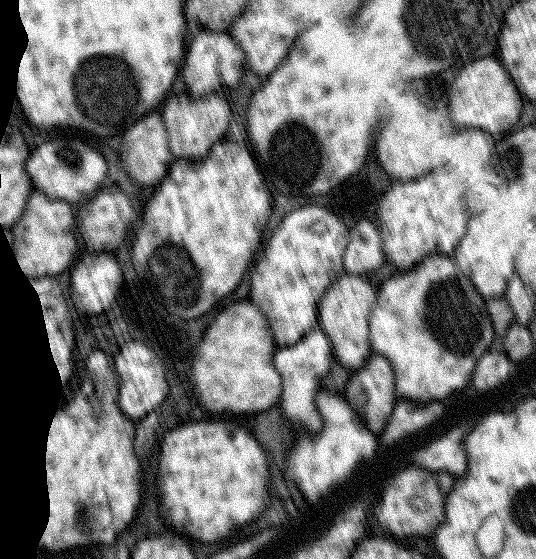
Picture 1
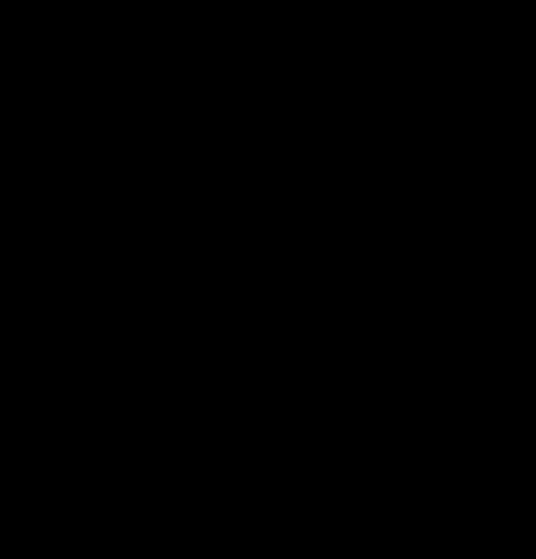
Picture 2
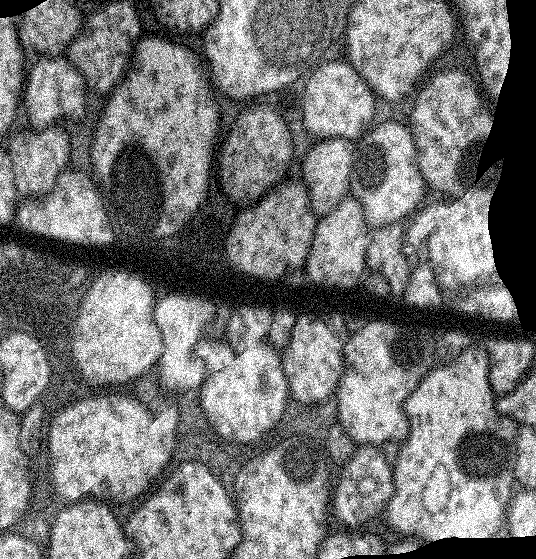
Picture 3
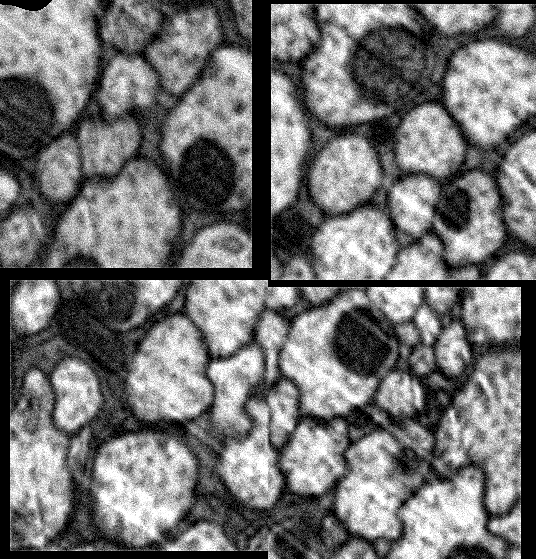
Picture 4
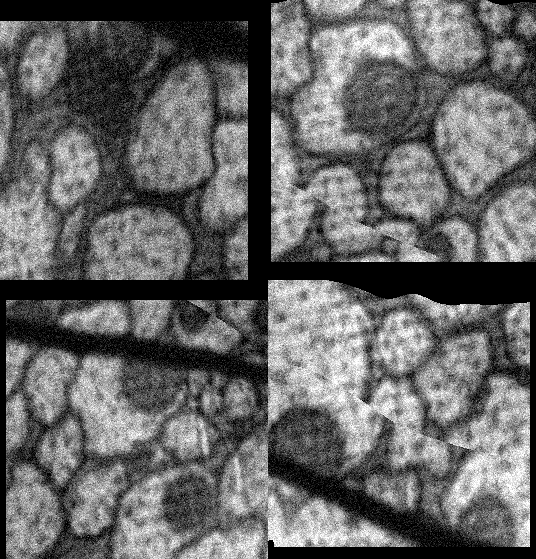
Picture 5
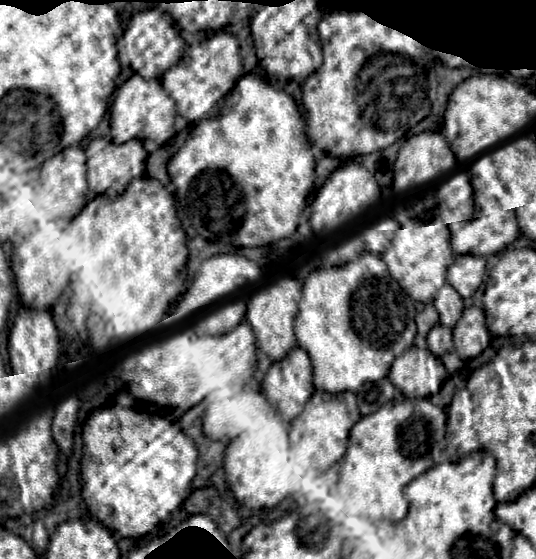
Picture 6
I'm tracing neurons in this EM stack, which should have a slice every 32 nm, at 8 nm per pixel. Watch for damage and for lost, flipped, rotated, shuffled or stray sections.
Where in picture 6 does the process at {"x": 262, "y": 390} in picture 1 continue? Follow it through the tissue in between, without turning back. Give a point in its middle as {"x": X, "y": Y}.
{"x": 167, "y": 364}

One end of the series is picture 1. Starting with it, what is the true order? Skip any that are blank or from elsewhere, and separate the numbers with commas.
1, 4, 3, 6, 5

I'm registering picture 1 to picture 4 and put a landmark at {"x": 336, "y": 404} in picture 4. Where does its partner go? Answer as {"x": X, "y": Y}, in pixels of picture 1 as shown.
{"x": 432, "y": 386}

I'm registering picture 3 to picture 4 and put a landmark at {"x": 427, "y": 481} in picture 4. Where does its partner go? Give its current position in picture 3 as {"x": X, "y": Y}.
{"x": 430, "y": 368}

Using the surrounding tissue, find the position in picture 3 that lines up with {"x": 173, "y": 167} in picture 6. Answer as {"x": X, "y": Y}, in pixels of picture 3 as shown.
{"x": 94, "y": 152}

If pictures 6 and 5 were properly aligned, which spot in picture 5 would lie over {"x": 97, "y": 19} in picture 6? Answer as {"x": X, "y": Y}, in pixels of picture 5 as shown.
{"x": 350, "y": 316}

